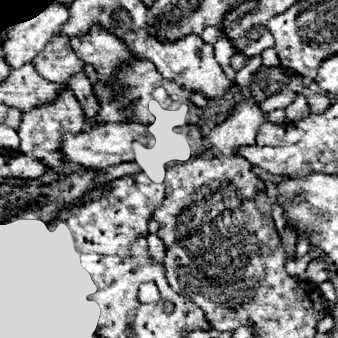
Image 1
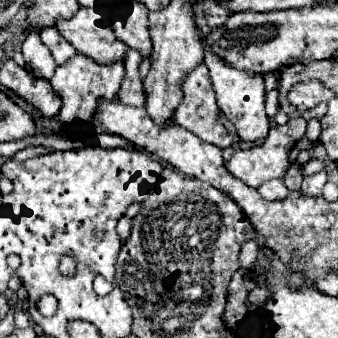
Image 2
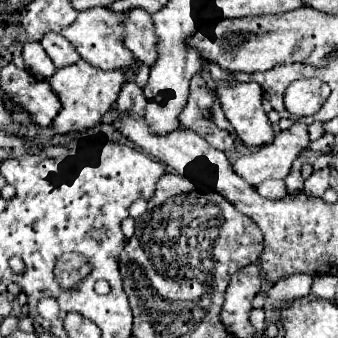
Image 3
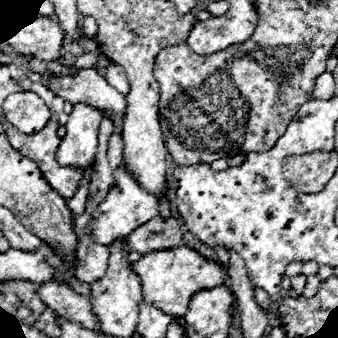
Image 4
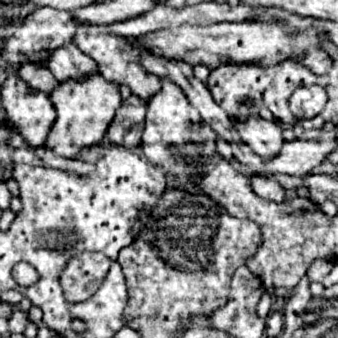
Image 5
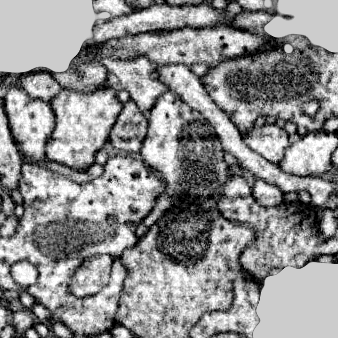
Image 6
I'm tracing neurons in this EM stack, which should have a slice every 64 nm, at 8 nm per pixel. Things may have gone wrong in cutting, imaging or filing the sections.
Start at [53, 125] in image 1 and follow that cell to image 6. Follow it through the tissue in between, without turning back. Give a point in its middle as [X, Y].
[83, 121]

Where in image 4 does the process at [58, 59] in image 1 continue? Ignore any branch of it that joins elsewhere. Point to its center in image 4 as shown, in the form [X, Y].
[91, 263]

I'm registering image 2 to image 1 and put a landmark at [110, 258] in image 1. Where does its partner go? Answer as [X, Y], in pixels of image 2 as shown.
[73, 216]

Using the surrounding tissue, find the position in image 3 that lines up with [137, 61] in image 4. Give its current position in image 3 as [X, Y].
[272, 215]

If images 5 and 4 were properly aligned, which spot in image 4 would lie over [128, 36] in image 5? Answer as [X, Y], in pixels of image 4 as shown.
[95, 287]

